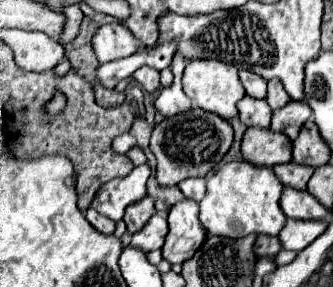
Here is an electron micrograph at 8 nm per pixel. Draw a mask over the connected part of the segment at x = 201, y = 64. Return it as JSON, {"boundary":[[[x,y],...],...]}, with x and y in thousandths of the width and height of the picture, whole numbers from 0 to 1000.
{"boundary":[[[574,209],[550,251],[550,314],[604,383],[640,390],[676,418],[712,404],[712,355],[736,334],[736,314],[712,265],[712,237],[664,209]]]}

